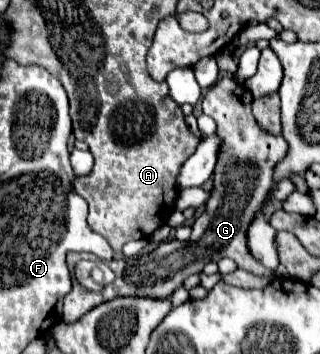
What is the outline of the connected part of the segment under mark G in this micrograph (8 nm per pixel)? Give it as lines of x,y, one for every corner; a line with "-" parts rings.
225,76
217,84
213,84
203,98
203,112
209,114
217,122
217,134
223,138
221,154
215,166
215,184
211,190
211,198
207,200
203,212
193,222
193,232
187,242
167,240
161,242
153,252
145,256
135,256
129,260
119,258
111,260
111,268
115,272
113,284
107,284
101,292
89,292
75,278
75,264
81,260
77,252
67,254
67,266
71,272
73,288
65,296
63,304
63,322
75,322
91,308
109,302
119,296
135,296
135,298
167,298
171,296
181,282
197,272
203,272
203,266
209,262
221,260
223,256
233,258
239,268
269,278
273,270
263,266
247,246
247,228
253,222
257,210
269,196
271,190
271,174
275,164
279,164
287,154
287,140
283,136
271,136
259,130
253,114
251,114
251,94
233,78

